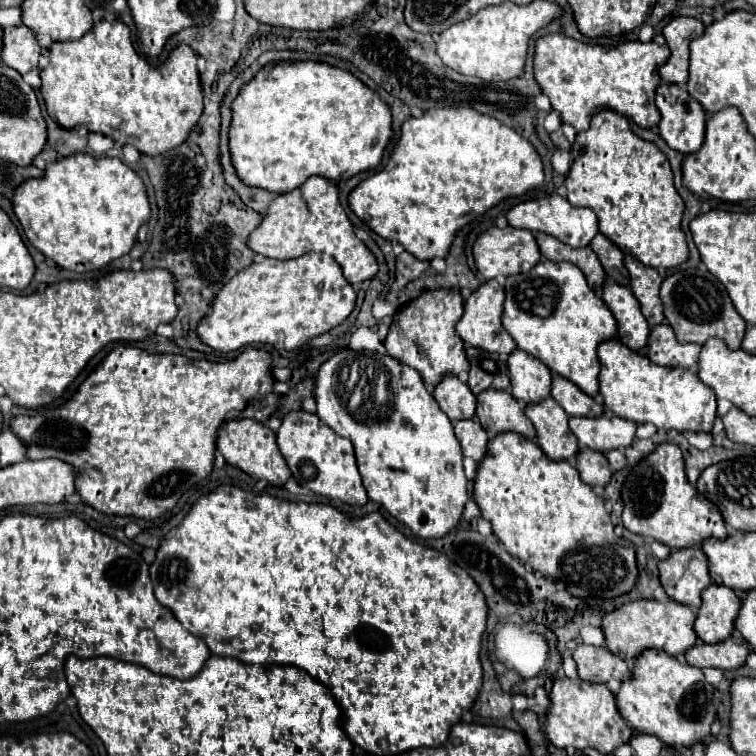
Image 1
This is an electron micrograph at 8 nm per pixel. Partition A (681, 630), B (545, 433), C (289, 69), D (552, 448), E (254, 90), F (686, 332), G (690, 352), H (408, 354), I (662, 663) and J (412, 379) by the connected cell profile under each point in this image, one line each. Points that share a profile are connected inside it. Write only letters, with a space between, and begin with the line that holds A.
A
B D
C E
F
G
H
I
J

